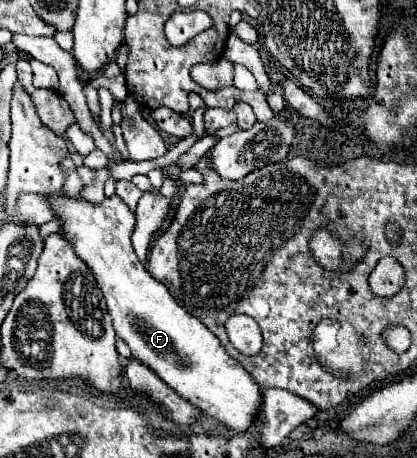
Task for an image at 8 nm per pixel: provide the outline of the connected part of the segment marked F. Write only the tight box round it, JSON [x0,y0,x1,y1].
[51,196,261,432]

